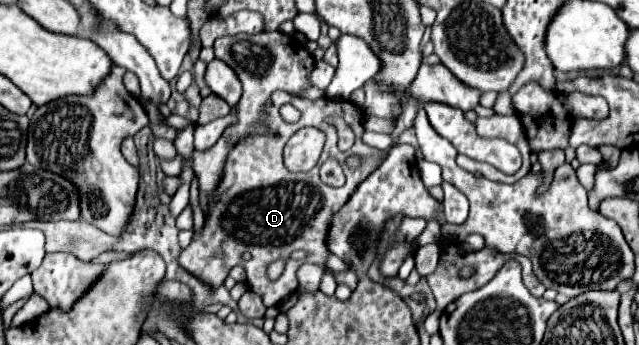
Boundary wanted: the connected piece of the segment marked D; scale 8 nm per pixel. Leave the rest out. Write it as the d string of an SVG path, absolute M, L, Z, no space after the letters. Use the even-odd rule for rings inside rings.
M277 92L273 94L273 98L269 100L269 114L265 118L265 124L267 126L273 126L273 130L277 130L279 136L253 136L249 140L241 140L229 154L227 162L225 162L225 178L221 182L221 190L217 190L217 194L213 196L213 202L209 206L209 218L205 220L205 228L193 236L191 244L181 252L179 256L179 264L189 270L191 274L195 274L197 278L209 282L211 286L219 286L223 282L223 278L227 278L227 272L229 268L233 268L235 264L243 266L245 272L247 272L247 286L249 290L253 290L255 294L261 296L263 304L265 306L277 306L283 298L291 296L295 290L297 290L297 278L295 278L295 272L297 268L303 264L303 262L313 262L317 266L321 266L325 272L333 274L333 270L327 268L327 258L329 258L329 248L327 248L327 236L329 236L329 228L331 228L331 218L335 212L341 210L341 206L349 200L349 196L355 192L355 188L373 172L381 166L381 160L383 160L383 150L379 148L373 148L373 146L367 146L363 142L363 132L365 132L365 126L363 126L363 110L353 104L351 100L345 100L345 102L337 102L337 100L331 100L331 98L319 98L319 100L307 100L307 98L299 98L299 96L293 96L289 92ZM283 104L293 104L299 112L301 112L301 118L293 124L285 122L279 114L279 108ZM331 116L341 116L349 126L351 130L355 132L355 144L351 146L351 154L359 154L361 156L361 168L357 170L349 170L345 166L345 158L347 158L347 152L339 152L337 148L337 128L333 124L327 122L327 118ZM305 126L315 126L319 130L323 130L327 134L327 140L325 140L325 148L323 148L323 154L321 154L321 160L319 162L325 162L327 158L335 158L341 166L343 166L343 172L347 174L347 182L343 188L329 188L327 184L321 182L319 178L319 170L311 170L311 172L289 172L285 166L283 166L283 146L287 142L287 134L295 134L297 130L305 128ZM295 250L305 250L309 252L309 256L305 260L291 260L291 252ZM249 252L251 254L251 260L243 260L241 254ZM275 260L283 260L285 262L285 270L283 274L277 278L277 280L269 280L267 276L267 268L271 262Z

